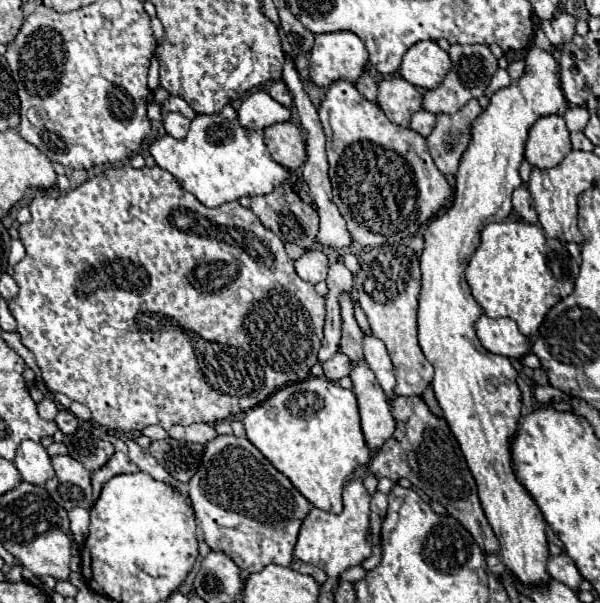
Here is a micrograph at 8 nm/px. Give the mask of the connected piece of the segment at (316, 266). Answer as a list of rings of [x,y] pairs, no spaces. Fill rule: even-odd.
[[[312,248],[308,250],[302,258],[298,258],[296,262],[296,274],[310,282],[310,284],[316,284],[316,282],[322,282],[326,280],[326,272],[328,272],[328,258],[322,250],[318,248]]]

